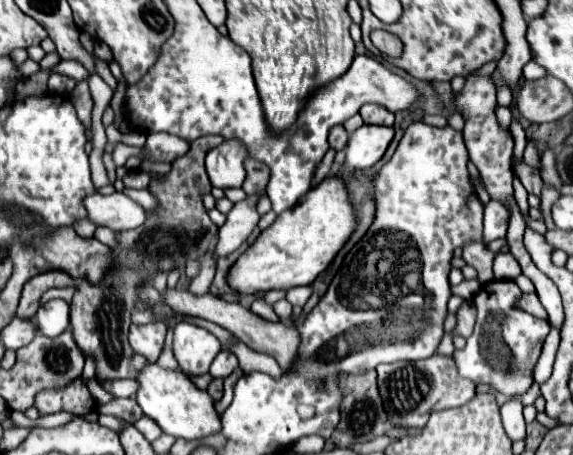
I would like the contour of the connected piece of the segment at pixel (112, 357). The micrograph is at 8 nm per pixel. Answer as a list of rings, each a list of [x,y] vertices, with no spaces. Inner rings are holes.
[[[212,135],[200,137],[192,141],[190,151],[178,157],[172,163],[172,171],[166,175],[164,181],[152,179],[150,191],[160,203],[160,211],[150,213],[154,219],[146,219],[146,225],[130,231],[118,233],[120,247],[114,249],[116,269],[108,279],[100,285],[90,285],[82,281],[70,305],[70,327],[76,345],[82,349],[84,357],[92,357],[96,363],[96,379],[122,379],[134,377],[140,367],[146,365],[146,359],[136,355],[128,343],[128,327],[130,327],[130,313],[136,307],[136,287],[146,277],[152,277],[156,267],[162,271],[170,271],[172,267],[184,267],[188,259],[202,257],[214,243],[216,243],[216,225],[208,219],[208,213],[202,205],[202,195],[210,193],[210,179],[204,169],[204,157],[212,143]]]

